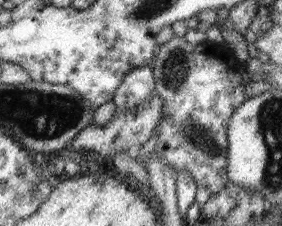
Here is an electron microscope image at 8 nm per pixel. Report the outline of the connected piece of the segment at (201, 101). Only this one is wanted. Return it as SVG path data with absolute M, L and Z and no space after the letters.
M172 36L172 38L158 45L151 64L155 77L155 93L162 98L162 121L158 123L154 133L158 135L158 145L154 153L158 153L163 161L166 161L176 172L186 169L192 175L197 186L207 186L212 194L227 187L226 163L227 163L227 133L228 124L234 111L244 103L246 85L250 82L243 81L246 73L245 63L240 62L232 49L223 45L224 54L214 53L218 51L218 44L204 41L200 44L190 44L186 38Z

